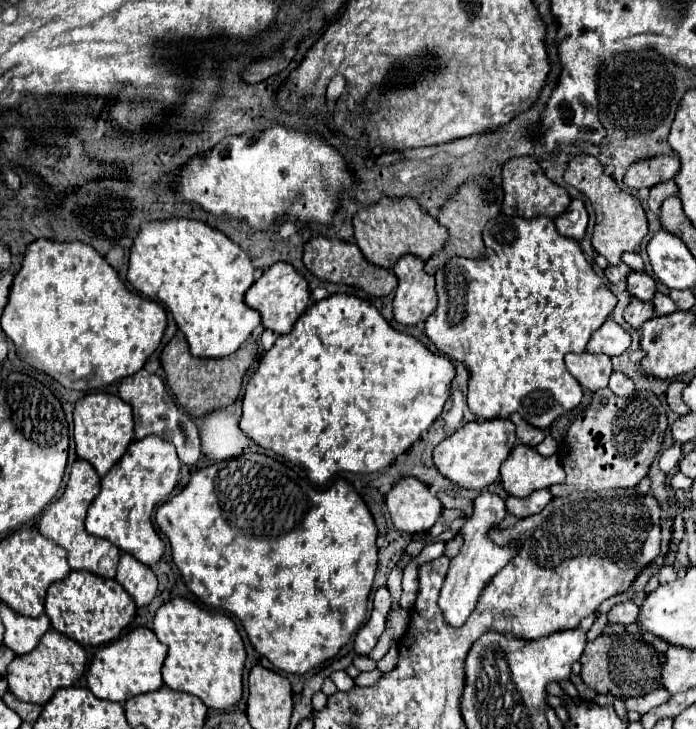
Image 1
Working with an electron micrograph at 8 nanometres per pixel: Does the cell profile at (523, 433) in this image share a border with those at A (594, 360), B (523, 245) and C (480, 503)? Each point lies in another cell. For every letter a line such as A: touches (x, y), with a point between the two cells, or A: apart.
A: apart
B: touches (527, 421)
C: apart

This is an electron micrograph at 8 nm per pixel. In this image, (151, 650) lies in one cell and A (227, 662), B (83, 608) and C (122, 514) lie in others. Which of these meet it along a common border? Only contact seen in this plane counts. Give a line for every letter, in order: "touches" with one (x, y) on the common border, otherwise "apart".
A: touches (166, 652)
B: touches (110, 641)
C: apart

